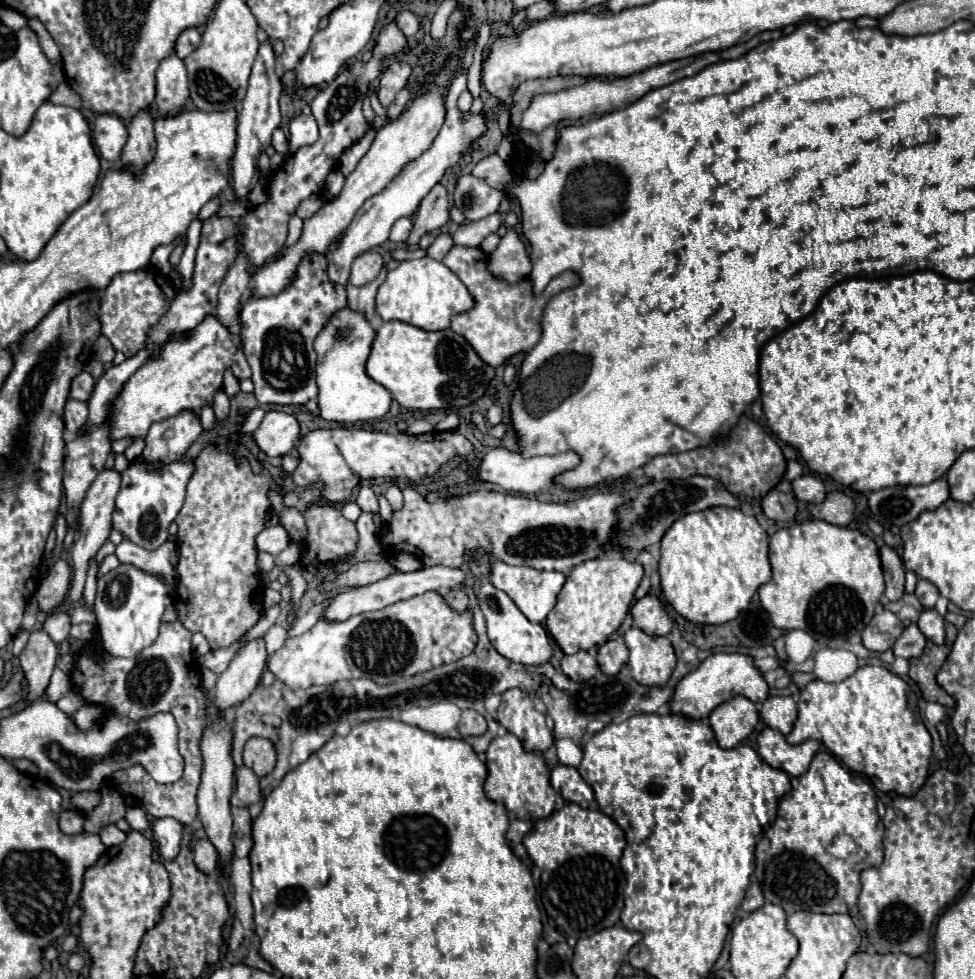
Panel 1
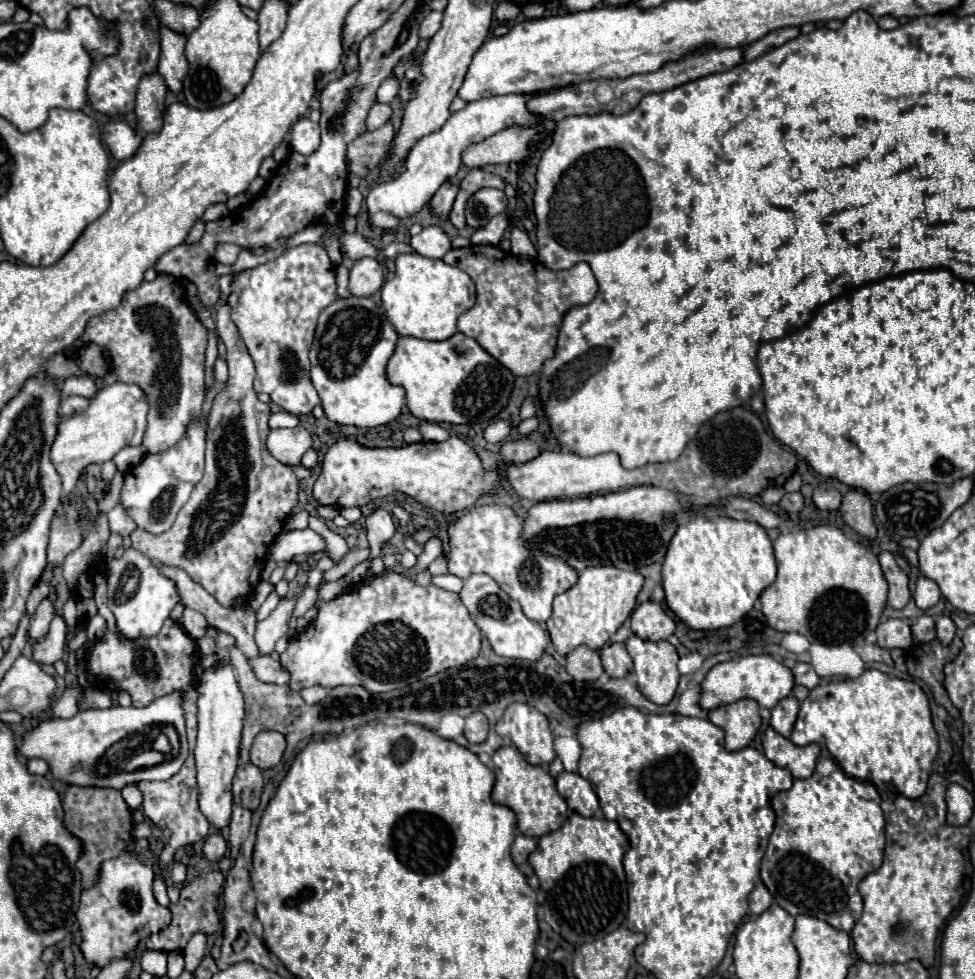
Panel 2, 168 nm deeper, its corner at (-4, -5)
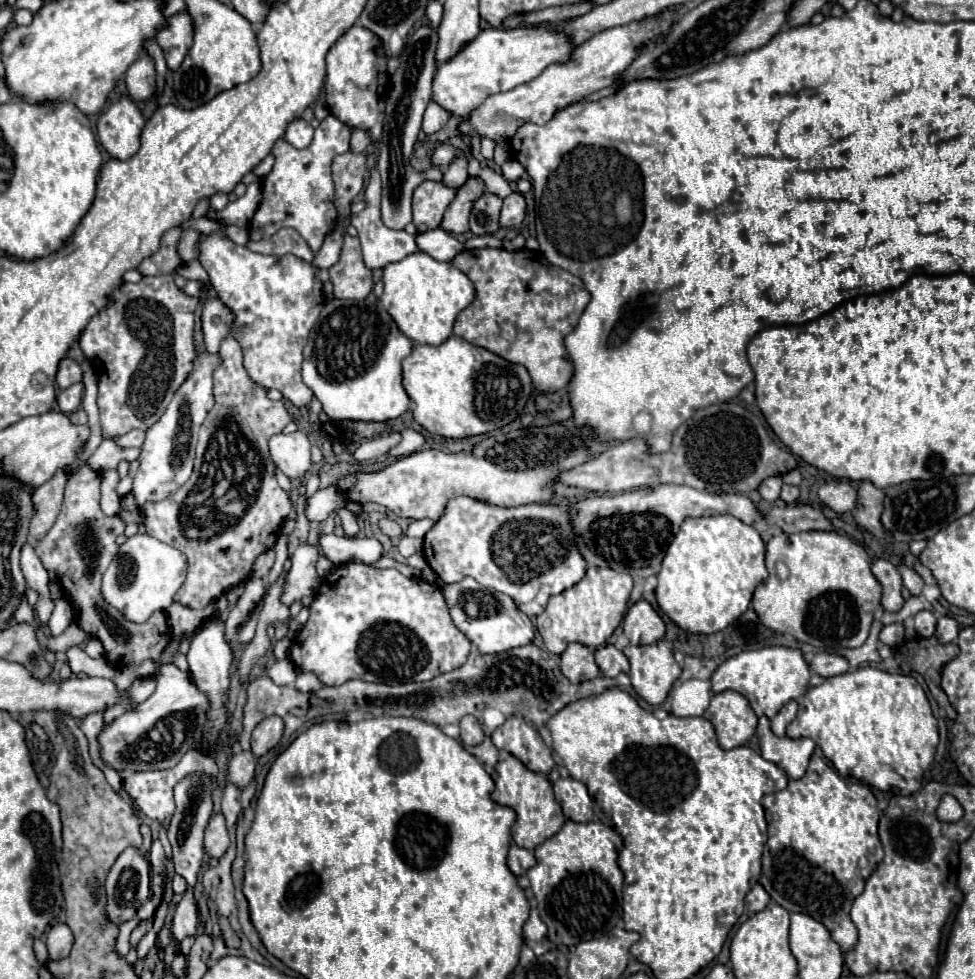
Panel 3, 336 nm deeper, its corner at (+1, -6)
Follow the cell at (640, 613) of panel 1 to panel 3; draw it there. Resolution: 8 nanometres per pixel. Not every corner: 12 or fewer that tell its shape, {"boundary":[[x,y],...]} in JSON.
{"boundary":[[647,600],[625,614],[623,632],[635,646],[665,636],[665,622]]}

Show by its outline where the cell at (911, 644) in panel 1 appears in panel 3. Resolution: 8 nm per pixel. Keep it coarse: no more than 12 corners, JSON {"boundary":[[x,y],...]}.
{"boundary":[[929,610],[913,618],[917,634],[933,636],[937,618]]}

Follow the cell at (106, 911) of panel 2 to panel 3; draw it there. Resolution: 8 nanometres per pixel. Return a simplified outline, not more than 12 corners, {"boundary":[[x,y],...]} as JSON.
{"boundary":[[125,850],[105,878],[109,922],[135,918],[151,896],[149,862]]}

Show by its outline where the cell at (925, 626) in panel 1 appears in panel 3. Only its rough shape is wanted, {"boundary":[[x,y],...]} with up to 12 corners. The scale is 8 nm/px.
{"boundary":[[949,616],[939,618],[935,636],[941,644],[953,642],[959,624]]}

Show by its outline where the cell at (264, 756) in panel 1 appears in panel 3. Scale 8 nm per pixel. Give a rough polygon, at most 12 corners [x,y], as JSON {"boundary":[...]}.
{"boundary":[[265,718],[251,736],[251,752],[261,758],[279,744],[283,720]]}

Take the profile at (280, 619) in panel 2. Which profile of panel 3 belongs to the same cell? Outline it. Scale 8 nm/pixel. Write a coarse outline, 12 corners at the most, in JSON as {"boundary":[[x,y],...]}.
{"boundary":[[301,544],[291,556],[281,604],[317,594],[319,550]]}

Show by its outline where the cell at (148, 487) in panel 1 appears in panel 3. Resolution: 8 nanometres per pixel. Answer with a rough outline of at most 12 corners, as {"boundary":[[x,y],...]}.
{"boundary":[[201,354],[147,430],[131,494],[141,508],[193,472],[219,354]]}

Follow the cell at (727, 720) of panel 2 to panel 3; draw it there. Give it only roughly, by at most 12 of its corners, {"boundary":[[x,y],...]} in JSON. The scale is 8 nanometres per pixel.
{"boundary":[[713,694],[703,716],[723,750],[743,746],[757,728],[747,698]]}

